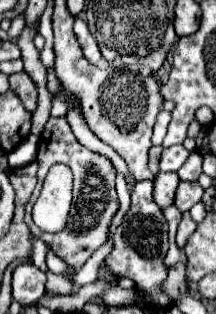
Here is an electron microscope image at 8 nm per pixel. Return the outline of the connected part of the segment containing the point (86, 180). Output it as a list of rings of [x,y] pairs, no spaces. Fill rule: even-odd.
[[[49,117],[45,131],[41,133],[39,139],[39,153],[37,153],[37,161],[39,161],[39,173],[37,173],[37,184],[31,195],[31,201],[27,203],[25,209],[25,223],[29,225],[31,233],[37,239],[47,239],[47,245],[57,251],[57,257],[61,257],[69,267],[73,267],[75,271],[79,271],[83,267],[83,263],[93,255],[93,251],[97,251],[105,241],[107,241],[107,233],[109,233],[109,225],[113,215],[119,209],[119,199],[115,193],[115,167],[113,163],[99,155],[89,151],[87,147],[83,147],[75,135],[71,133],[71,127],[67,123],[65,117]],[[55,163],[65,163],[67,167],[71,167],[73,171],[73,179],[75,179],[75,187],[73,187],[73,207],[71,207],[71,217],[69,217],[69,225],[67,229],[63,229],[61,233],[45,233],[41,231],[33,219],[31,219],[31,207],[40,195],[43,179],[47,175],[47,167],[55,165]]]

